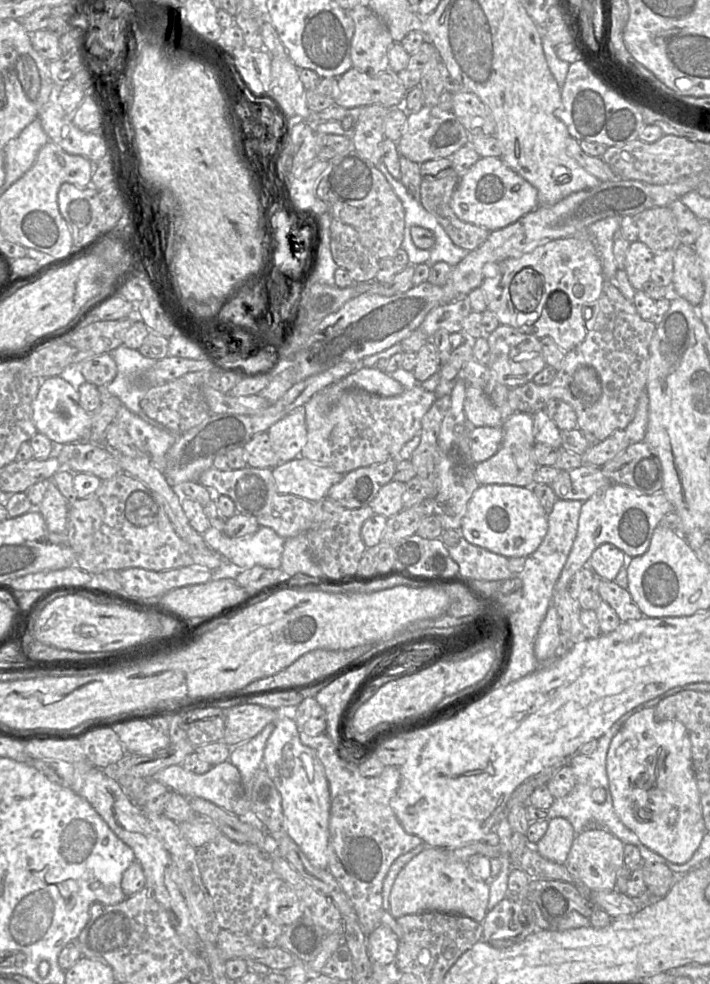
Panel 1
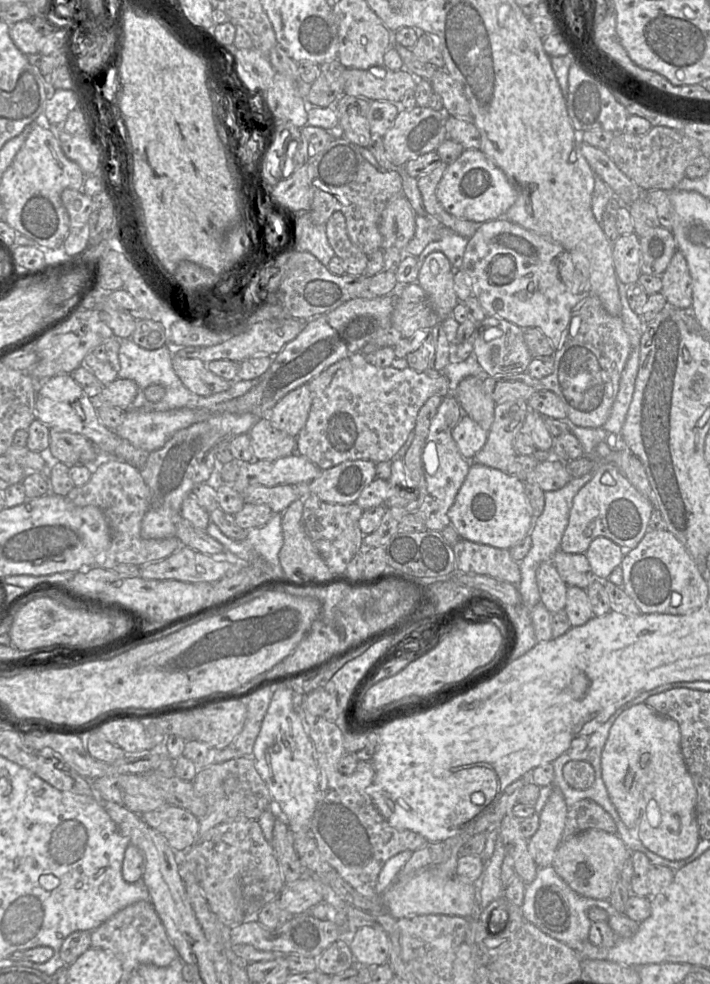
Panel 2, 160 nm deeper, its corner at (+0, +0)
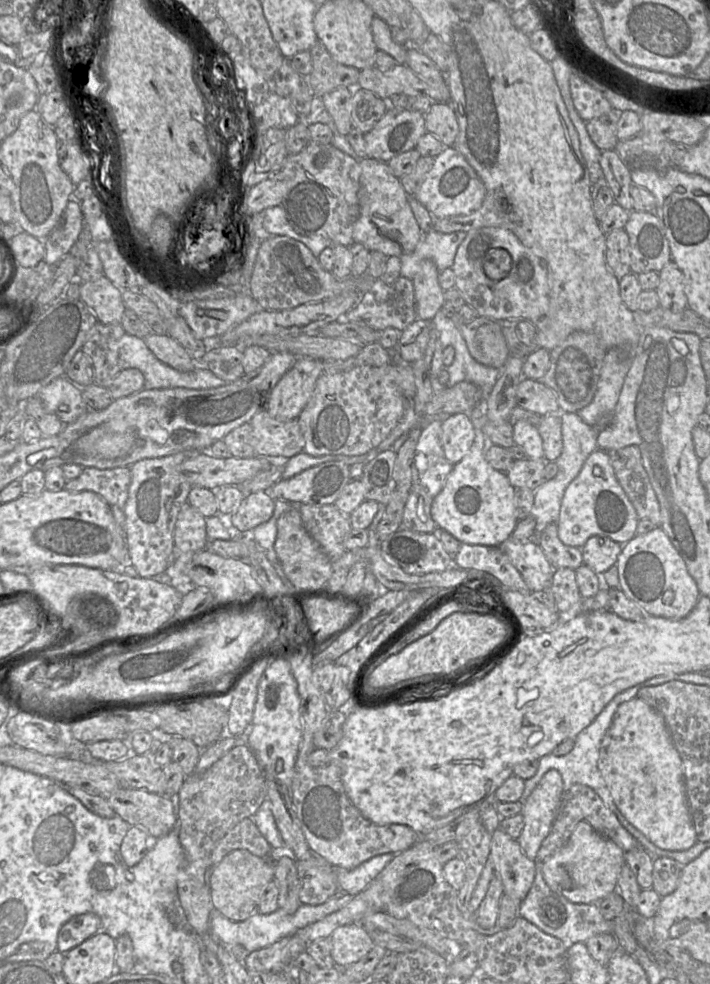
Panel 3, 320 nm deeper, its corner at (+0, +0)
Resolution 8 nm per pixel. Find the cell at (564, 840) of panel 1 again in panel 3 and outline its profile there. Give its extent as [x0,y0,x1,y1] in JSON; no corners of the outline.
[517,769,563,860]

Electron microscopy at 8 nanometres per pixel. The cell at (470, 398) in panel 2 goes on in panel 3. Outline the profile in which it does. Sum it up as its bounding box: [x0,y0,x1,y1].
[431,405,518,546]

